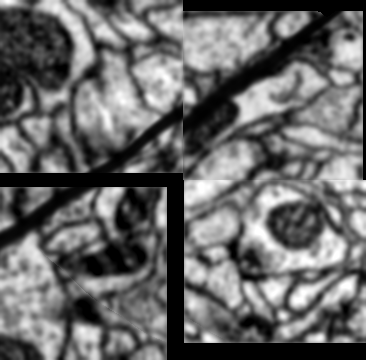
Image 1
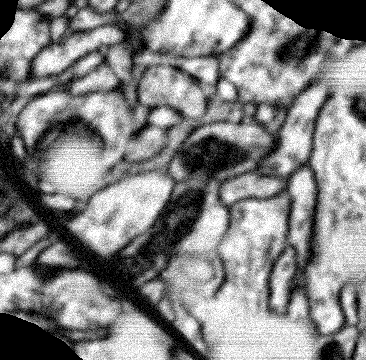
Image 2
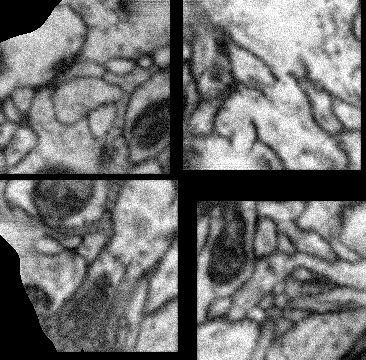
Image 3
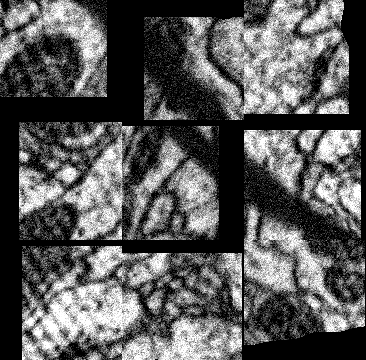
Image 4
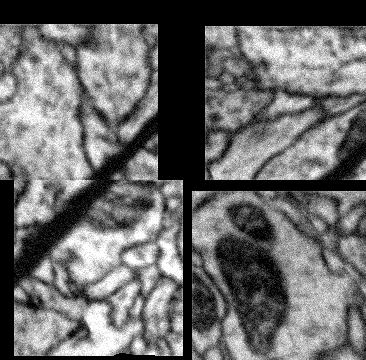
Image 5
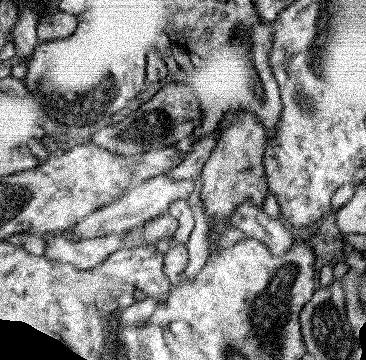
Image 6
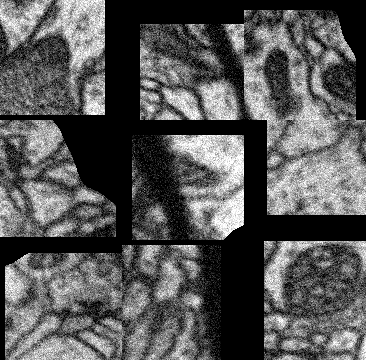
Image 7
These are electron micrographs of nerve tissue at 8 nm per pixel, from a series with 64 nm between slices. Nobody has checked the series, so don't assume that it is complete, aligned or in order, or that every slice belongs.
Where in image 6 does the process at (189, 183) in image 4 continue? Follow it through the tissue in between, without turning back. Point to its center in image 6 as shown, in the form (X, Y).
(175, 261)

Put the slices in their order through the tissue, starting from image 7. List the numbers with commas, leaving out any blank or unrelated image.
7, 6, 5, 4, 3, 2, 1

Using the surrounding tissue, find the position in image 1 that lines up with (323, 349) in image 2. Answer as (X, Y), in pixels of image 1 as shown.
(9, 114)

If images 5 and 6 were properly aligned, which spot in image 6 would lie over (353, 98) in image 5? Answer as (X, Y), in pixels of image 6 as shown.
(4, 244)

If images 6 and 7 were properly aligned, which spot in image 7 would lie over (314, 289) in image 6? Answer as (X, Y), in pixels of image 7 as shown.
(306, 62)

